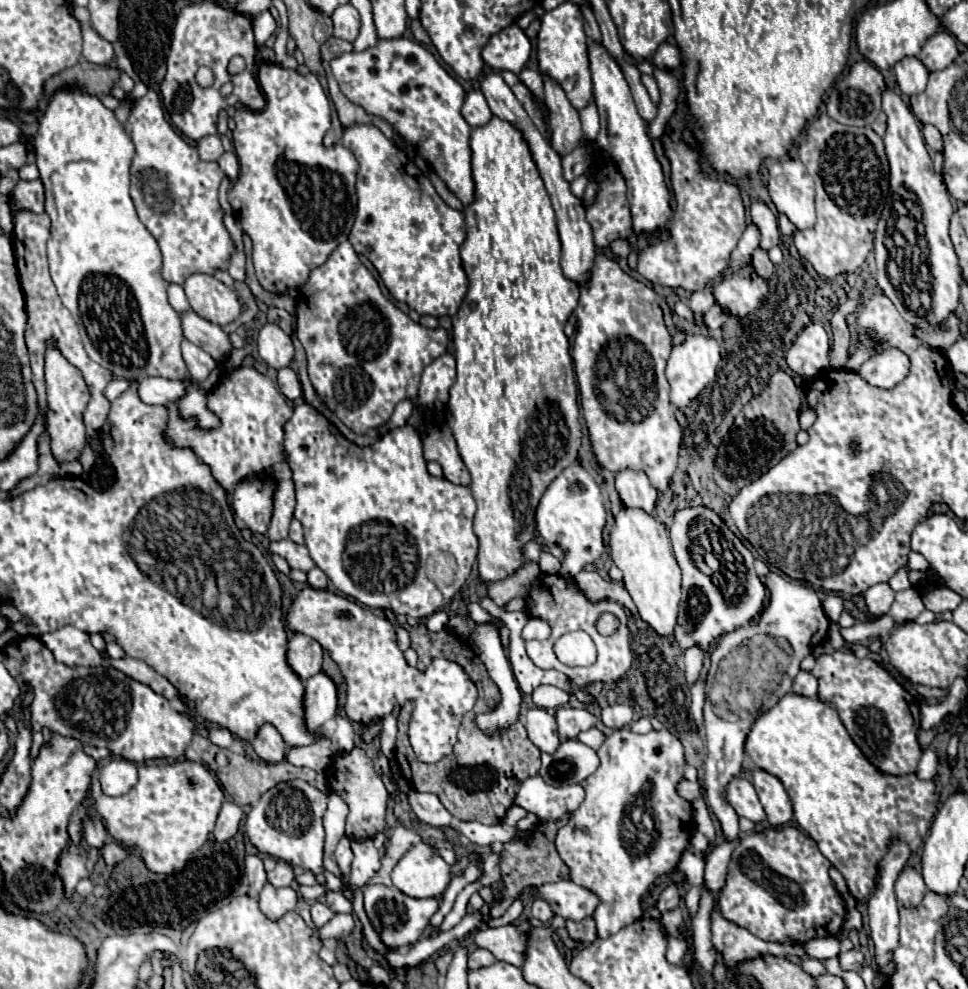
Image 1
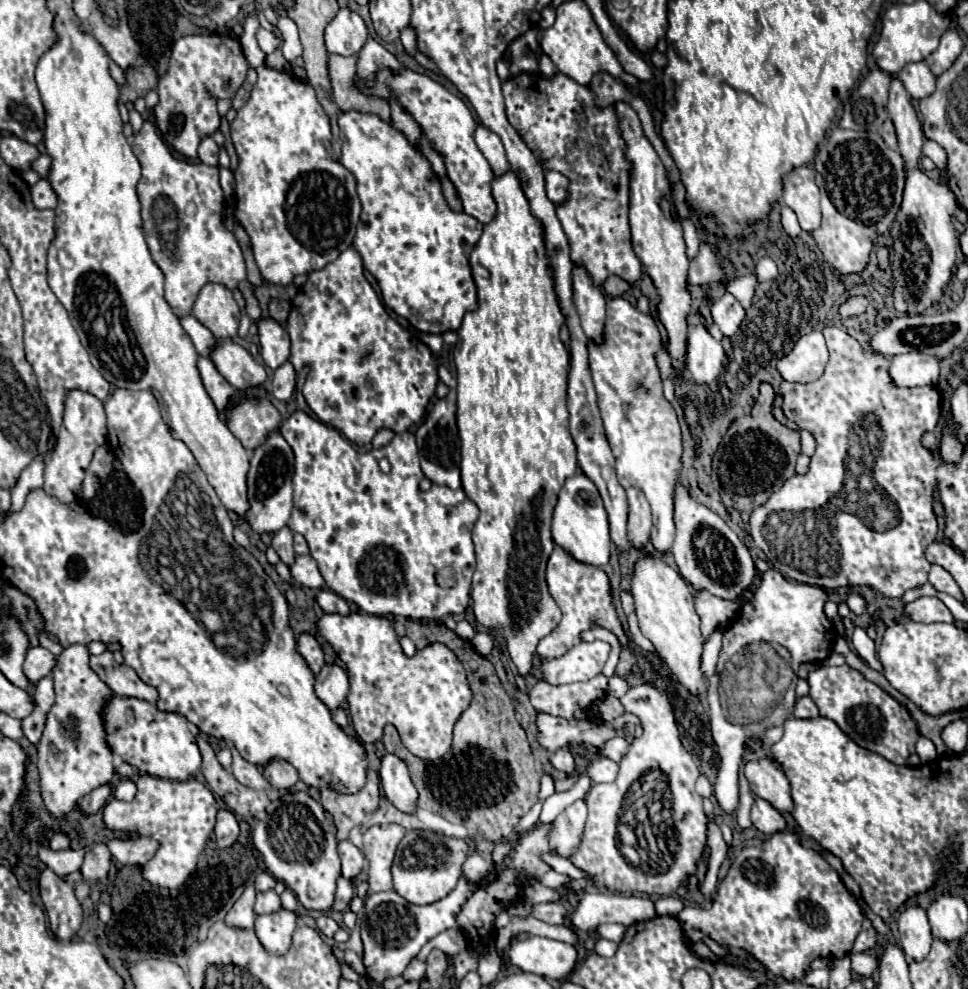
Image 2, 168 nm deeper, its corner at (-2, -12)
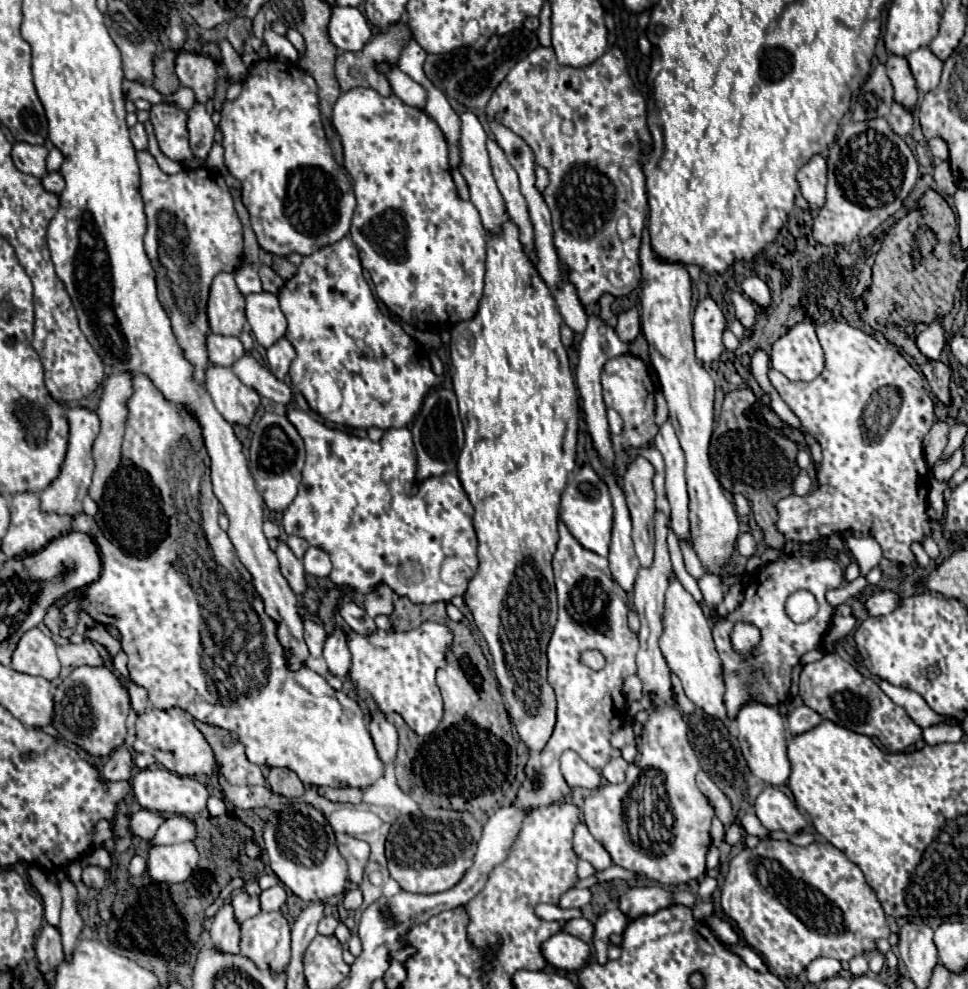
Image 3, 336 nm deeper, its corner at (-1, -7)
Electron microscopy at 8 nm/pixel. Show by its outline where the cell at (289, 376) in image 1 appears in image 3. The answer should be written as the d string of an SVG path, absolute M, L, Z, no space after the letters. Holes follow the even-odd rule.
M285 337L279 339L271 349L267 349L269 369L271 369L271 373L273 373L279 381L283 381L283 379L287 377L289 365L291 365L293 359L295 359L295 349L293 349L293 345L291 345Z

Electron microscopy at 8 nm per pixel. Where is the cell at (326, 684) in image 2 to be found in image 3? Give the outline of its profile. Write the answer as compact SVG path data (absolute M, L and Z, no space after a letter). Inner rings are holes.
M335 631L331 637L327 637L325 641L325 649L323 649L323 659L327 661L329 671L343 679L349 673L351 667L351 653L347 649L347 641L345 641L345 633L343 631Z

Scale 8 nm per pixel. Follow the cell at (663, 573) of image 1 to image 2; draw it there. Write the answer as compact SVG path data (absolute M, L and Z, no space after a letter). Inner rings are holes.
M644 554L642 558L638 558L634 568L632 596L642 634L656 646L656 650L666 660L678 682L692 696L702 696L708 686L702 680L702 670L700 670L704 640L700 632L700 618L694 610L694 596L688 590L684 578L658 554Z

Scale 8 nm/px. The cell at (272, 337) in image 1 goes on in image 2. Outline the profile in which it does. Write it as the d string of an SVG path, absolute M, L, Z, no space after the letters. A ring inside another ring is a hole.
M274 318L258 320L258 338L260 338L260 354L268 368L276 370L290 356L290 338L284 326Z

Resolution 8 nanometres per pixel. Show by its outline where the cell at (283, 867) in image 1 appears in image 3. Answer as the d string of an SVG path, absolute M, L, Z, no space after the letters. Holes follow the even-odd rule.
M239 891L233 895L233 905L235 905L235 917L239 917L239 921L255 917L261 911L259 897L251 897L245 891Z

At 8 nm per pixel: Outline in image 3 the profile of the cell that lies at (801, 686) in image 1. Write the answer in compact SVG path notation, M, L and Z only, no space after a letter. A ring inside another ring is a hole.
M797 705L795 709L789 711L787 715L787 727L793 735L805 733L809 729L813 729L815 725L821 723L821 715L815 713L813 709L809 709L807 705Z

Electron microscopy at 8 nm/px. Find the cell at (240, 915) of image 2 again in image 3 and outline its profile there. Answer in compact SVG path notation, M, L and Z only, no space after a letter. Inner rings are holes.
M225 899L223 907L213 917L209 937L211 937L211 945L215 945L227 953L239 953L241 923L237 921L237 917L233 913L231 899Z

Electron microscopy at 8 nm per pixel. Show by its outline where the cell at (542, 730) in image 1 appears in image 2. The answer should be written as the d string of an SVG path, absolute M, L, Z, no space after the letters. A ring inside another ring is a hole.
M556 750L554 756L550 758L552 768L564 772L564 774L574 774L576 772L576 760L568 750Z

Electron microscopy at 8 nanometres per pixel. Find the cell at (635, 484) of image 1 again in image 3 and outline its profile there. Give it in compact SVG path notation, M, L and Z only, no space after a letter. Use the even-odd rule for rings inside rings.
M637 457L631 469L621 479L621 487L627 497L627 507L633 519L633 545L641 565L651 565L653 557L653 513L655 513L655 491L653 491L655 469L645 457Z

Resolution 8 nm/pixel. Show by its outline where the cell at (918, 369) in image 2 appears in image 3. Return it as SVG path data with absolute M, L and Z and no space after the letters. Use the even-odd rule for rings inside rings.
M935 319L919 337L917 337L917 349L927 361L939 361L943 351L943 325L939 319Z

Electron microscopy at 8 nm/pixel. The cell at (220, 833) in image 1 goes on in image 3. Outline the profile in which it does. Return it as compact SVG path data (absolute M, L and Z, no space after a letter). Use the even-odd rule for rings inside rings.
M209 797L209 801L207 801L207 809L209 809L211 817L221 817L221 815L227 813L227 807L225 807L223 799L219 799L219 797Z

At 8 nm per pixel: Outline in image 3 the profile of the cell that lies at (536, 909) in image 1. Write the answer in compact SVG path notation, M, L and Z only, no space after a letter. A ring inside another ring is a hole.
M569 889L557 903L561 909L581 909L591 901L591 891L589 889Z

